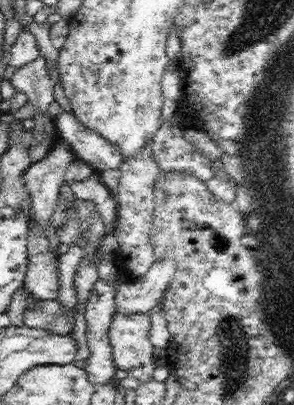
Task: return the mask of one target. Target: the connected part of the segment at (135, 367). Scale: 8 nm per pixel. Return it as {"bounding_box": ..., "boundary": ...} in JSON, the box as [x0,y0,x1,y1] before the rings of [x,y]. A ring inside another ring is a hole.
{"bounding_box":[109,313,156,383],"boundary":[[[149,313],[116,314],[109,332],[116,368],[126,370],[141,383],[151,380],[156,369],[151,328],[152,317]]]}

